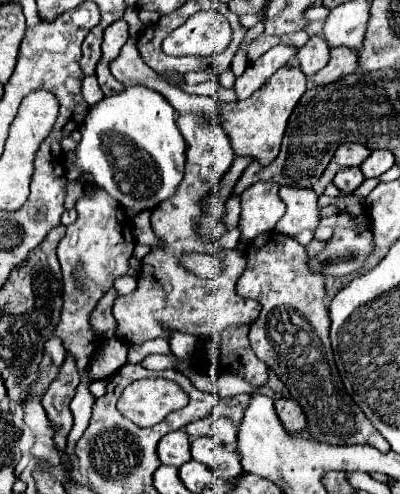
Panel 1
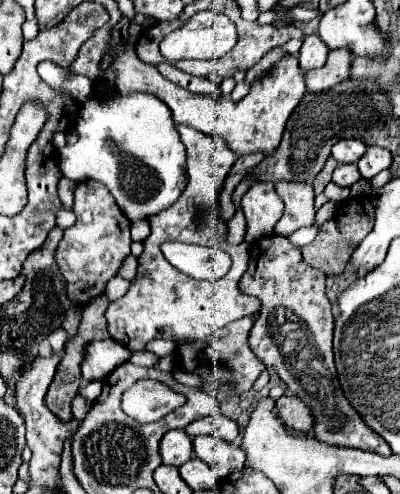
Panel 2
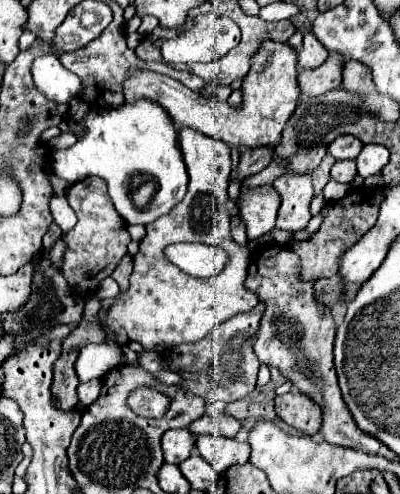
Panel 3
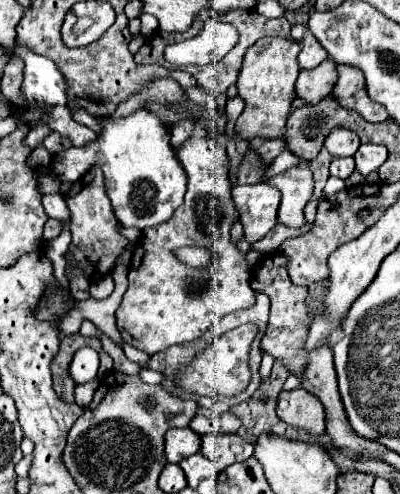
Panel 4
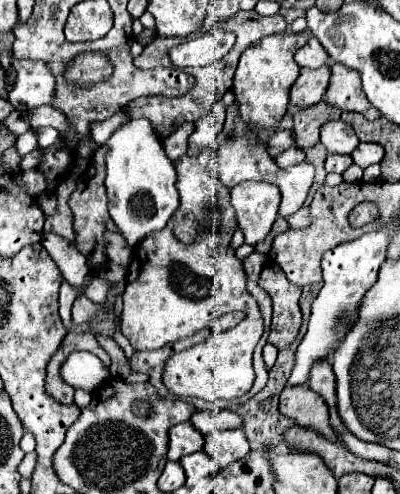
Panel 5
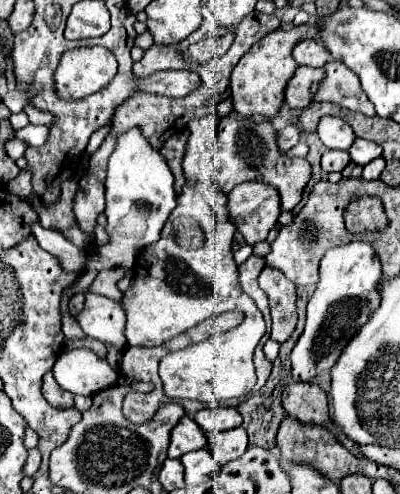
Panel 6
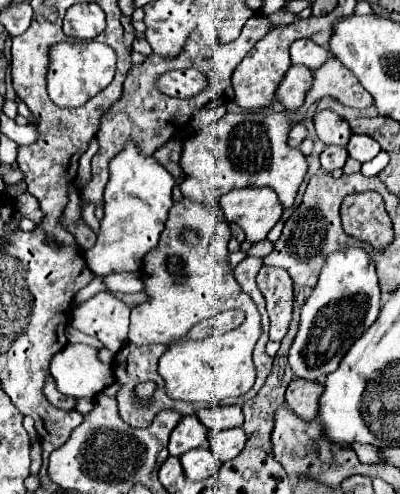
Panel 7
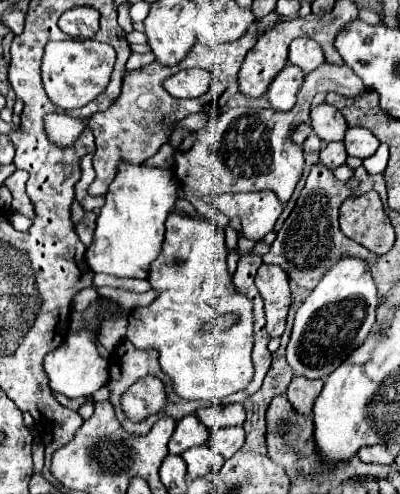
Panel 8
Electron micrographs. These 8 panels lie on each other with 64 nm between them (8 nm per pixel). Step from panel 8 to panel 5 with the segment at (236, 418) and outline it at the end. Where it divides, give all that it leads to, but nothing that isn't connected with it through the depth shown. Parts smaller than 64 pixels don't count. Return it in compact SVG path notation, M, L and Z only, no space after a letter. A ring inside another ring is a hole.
M198 410L192 414L190 424L200 432L216 432L216 430L234 430L240 428L240 416L232 410Z

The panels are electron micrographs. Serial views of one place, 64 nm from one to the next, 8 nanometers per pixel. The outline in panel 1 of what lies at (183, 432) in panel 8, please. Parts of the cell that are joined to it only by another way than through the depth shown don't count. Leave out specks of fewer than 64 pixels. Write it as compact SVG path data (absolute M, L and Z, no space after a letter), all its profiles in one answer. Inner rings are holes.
M174 430L174 432L166 434L158 442L158 458L162 460L162 464L176 466L176 468L180 468L182 464L186 464L192 458L190 456L188 434L184 430Z

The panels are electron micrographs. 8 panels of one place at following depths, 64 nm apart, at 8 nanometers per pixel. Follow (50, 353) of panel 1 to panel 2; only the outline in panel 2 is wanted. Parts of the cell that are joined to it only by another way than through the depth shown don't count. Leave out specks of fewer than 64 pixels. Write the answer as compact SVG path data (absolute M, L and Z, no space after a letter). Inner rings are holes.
M58 328L56 332L52 332L52 334L48 336L48 342L50 342L50 346L52 346L52 352L56 352L56 354L60 354L60 352L64 350L66 340L68 340L68 336L66 336L66 332L64 332L62 328Z

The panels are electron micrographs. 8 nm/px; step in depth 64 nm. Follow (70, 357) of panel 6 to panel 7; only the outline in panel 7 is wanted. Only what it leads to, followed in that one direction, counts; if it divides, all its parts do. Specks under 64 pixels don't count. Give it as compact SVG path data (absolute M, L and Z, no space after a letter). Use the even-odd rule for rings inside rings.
M68 344L52 358L50 374L62 394L94 398L116 382L112 366L100 362L96 354L92 346Z

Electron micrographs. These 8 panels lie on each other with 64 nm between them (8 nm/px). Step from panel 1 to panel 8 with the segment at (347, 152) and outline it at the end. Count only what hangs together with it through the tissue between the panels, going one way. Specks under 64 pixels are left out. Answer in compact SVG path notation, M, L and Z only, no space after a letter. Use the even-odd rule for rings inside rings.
M328 104L316 106L310 112L310 120L312 120L314 132L324 142L342 142L344 140L344 132L348 130L348 124L334 106L328 106Z

